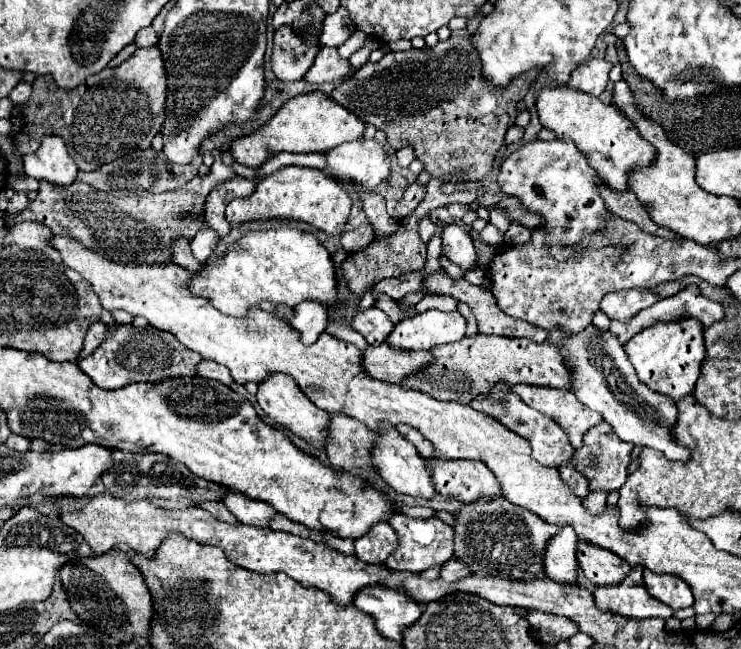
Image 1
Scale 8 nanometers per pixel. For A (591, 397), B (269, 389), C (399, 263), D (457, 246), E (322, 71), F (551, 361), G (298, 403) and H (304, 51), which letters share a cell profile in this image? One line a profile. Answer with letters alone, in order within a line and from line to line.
A
B G
C
D
E
F
H

